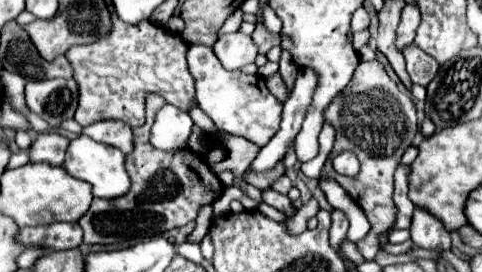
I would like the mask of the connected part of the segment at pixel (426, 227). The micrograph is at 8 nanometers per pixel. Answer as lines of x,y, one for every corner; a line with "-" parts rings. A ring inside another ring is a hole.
415,207
413,223
411,223
409,231
411,231
411,239
417,247
433,249
433,251
449,251
451,249
449,231
443,227
443,223
439,223
439,219
435,219
423,207

